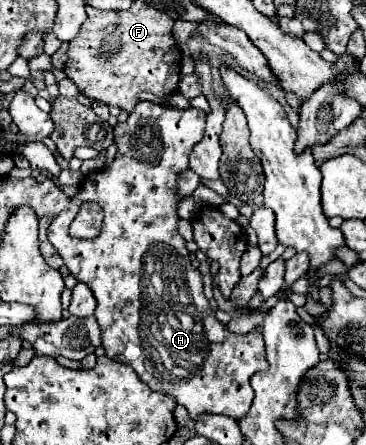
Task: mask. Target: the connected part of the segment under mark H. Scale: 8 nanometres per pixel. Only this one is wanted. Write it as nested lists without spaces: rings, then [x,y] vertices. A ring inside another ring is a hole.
[[[140,101],[134,113],[114,127],[114,141],[118,145],[114,163],[104,171],[84,177],[80,193],[72,197],[70,207],[50,223],[48,239],[70,273],[92,289],[98,303],[94,315],[102,329],[102,347],[108,359],[130,365],[150,389],[172,395],[188,409],[192,421],[204,413],[228,415],[238,421],[248,413],[254,397],[250,377],[256,371],[268,369],[264,337],[260,337],[258,327],[246,335],[232,333],[228,325],[216,319],[202,293],[202,275],[192,269],[190,251],[178,233],[178,203],[182,201],[178,195],[178,177],[190,169],[188,153],[192,153],[192,145],[204,135],[204,121],[206,113],[194,107],[184,111],[152,101]],[[84,201],[94,201],[104,211],[104,225],[96,239],[76,239],[68,235],[68,221],[76,217],[80,203]]]

